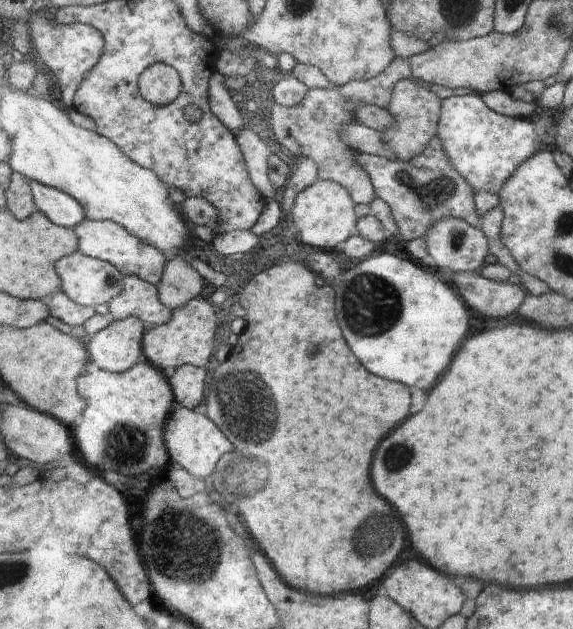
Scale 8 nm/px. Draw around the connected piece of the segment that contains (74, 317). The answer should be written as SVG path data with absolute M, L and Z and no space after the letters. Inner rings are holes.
M64 292L54 294L54 297L42 304L45 306L46 314L53 315L71 326L82 326L84 321L96 314L95 308L74 303Z

